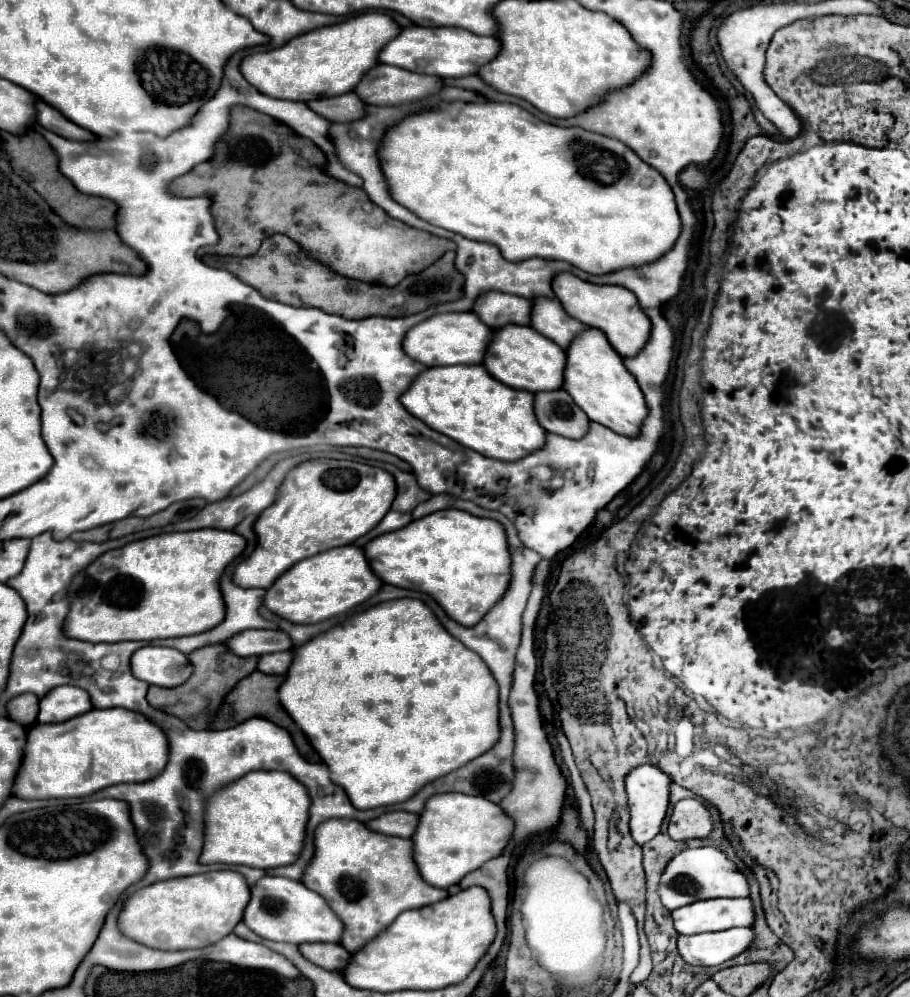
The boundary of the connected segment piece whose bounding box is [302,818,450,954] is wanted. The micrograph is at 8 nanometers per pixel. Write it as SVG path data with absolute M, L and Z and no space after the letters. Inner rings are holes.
M340 818L326 820L316 828L316 854L306 868L302 882L306 888L324 896L330 908L340 916L340 920L344 922L344 934L340 944L352 954L364 948L380 932L384 932L388 924L392 924L394 918L404 910L422 908L446 900L450 896L448 890L434 888L420 876L420 870L412 858L412 840L398 836L384 836L380 832L366 828L362 822L340 820Z

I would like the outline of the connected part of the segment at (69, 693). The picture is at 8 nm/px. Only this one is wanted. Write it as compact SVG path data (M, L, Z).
M58 686L40 700L40 724L56 724L90 712L92 700L86 690L76 686Z

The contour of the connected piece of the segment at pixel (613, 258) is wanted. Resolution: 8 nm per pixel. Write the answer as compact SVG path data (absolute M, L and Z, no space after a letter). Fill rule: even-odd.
M444 102L438 110L430 110L424 114L412 114L384 136L384 144L380 148L380 160L382 160L382 172L388 180L388 186L396 202L404 204L410 212L414 212L416 216L420 216L422 220L434 226L464 234L466 238L472 238L478 242L496 244L502 256L512 262L540 256L540 258L570 262L588 274L608 274L608 272L616 272L622 268L636 268L636 266L644 266L644 264L652 264L660 260L666 252L674 248L682 232L682 220L676 208L672 188L668 188L668 182L664 180L664 176L660 176L660 172L656 172L650 164L640 160L636 152L632 152L626 144L614 138L608 138L608 136L600 136L596 132L582 130L582 128L562 128L562 126L542 122L516 104L500 104L500 102L482 102L482 104L448 102L446 104Z

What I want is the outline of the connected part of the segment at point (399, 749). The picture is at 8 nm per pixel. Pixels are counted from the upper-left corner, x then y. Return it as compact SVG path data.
M402 598L402 600L390 600L384 604L378 604L370 610L354 614L348 622L334 626L332 630L312 638L308 644L294 648L294 662L292 668L288 670L286 680L282 682L278 690L278 698L286 712L292 716L292 720L302 728L302 732L308 736L316 752L322 756L322 760L330 768L332 782L342 786L358 810L370 810L378 806L390 806L390 804L400 804L412 798L422 786L428 782L446 776L464 764L472 762L474 758L486 754L492 744L500 738L500 710L498 710L498 684L484 664L484 660L472 652L470 648L464 648L460 640L456 640L432 614L432 610L422 602L414 598Z

